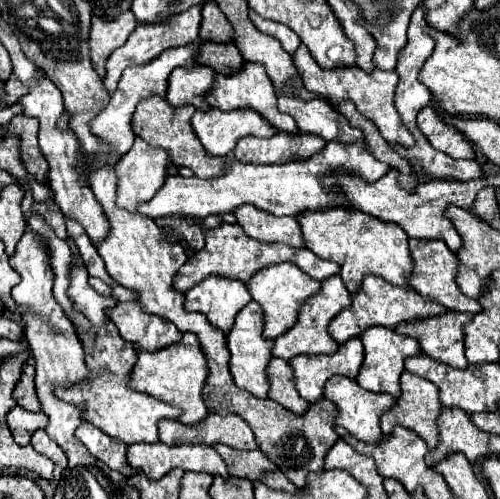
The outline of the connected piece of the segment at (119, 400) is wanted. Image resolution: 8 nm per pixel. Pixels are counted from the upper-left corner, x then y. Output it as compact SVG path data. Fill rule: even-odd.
M67 239L71 253L73 253L73 263L69 267L69 289L67 295L73 301L75 311L83 313L89 323L91 323L91 331L81 333L81 345L85 349L85 365L89 369L89 377L83 379L83 383L79 385L69 385L69 387L53 387L53 395L73 403L75 407L79 407L83 411L81 419L93 423L95 427L99 427L103 433L107 433L113 439L121 439L123 443L131 445L131 443L153 443L157 441L157 421L159 419L177 419L181 413L177 407L163 403L155 397L149 397L145 393L137 393L131 391L127 387L127 377L129 377L129 369L133 367L133 361L137 361L137 353L133 349L131 343L127 343L125 339L121 339L117 327L113 325L113 321L107 317L105 309L113 307L117 301L111 297L103 297L99 295L89 283L89 275L85 271L85 263L77 251L77 245Z

